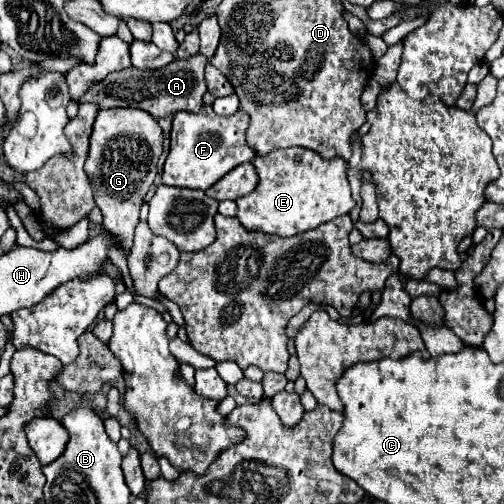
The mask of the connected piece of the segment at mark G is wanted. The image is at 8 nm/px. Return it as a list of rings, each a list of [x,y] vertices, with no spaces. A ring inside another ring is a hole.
[[[104,109],[104,111],[98,111],[94,131],[90,137],[90,153],[88,153],[88,161],[86,161],[86,173],[88,173],[92,189],[94,189],[94,201],[104,215],[102,225],[106,231],[110,231],[112,235],[118,237],[118,241],[126,253],[132,247],[134,227],[138,225],[140,207],[144,203],[144,197],[146,197],[150,185],[154,183],[160,153],[162,153],[162,129],[154,117],[150,117],[148,113],[144,113],[140,109]]]

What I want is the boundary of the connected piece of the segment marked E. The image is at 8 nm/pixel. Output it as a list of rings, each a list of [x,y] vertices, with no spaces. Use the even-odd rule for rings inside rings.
[[[288,147],[288,149],[276,149],[268,157],[256,157],[254,161],[238,165],[236,169],[226,173],[216,185],[212,185],[206,193],[210,197],[216,197],[218,201],[238,199],[236,217],[250,231],[294,237],[298,233],[312,231],[330,219],[348,215],[354,209],[356,203],[352,199],[346,171],[348,161],[342,157],[326,159],[312,149]],[[252,163],[256,169],[252,167]]]

